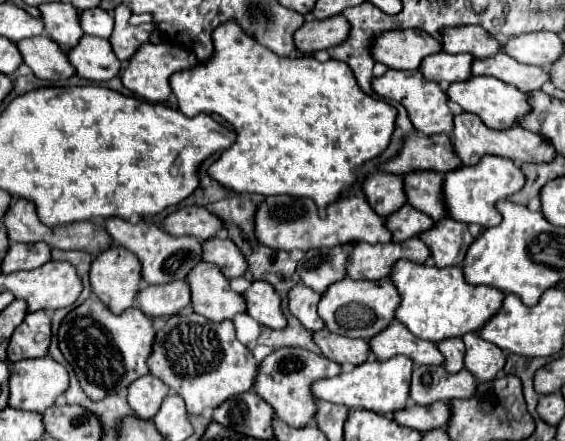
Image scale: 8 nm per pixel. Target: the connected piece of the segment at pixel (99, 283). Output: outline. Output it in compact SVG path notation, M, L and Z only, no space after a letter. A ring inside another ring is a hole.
M122 246L104 250L92 260L90 282L94 294L114 314L122 314L136 304L136 294L142 288L140 260Z

